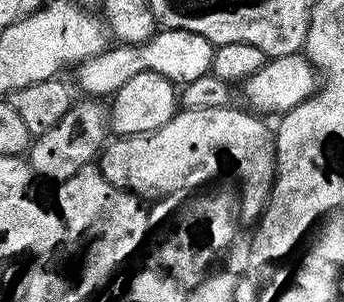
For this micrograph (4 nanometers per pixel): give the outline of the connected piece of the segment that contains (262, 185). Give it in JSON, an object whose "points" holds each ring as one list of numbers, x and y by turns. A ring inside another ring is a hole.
{"points":[[235,107,182,108,165,125,149,134,112,138,102,148,97,165,113,185,149,201,200,190,220,173,223,165,232,165,241,187,242,216,246,220,262,216,272,199,276,180,276,138,270,124,268,127,260,116]]}

